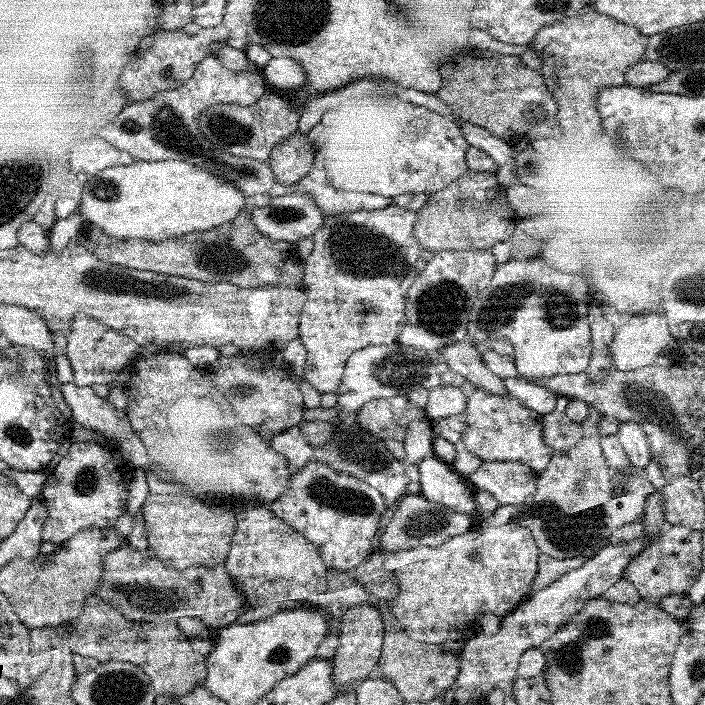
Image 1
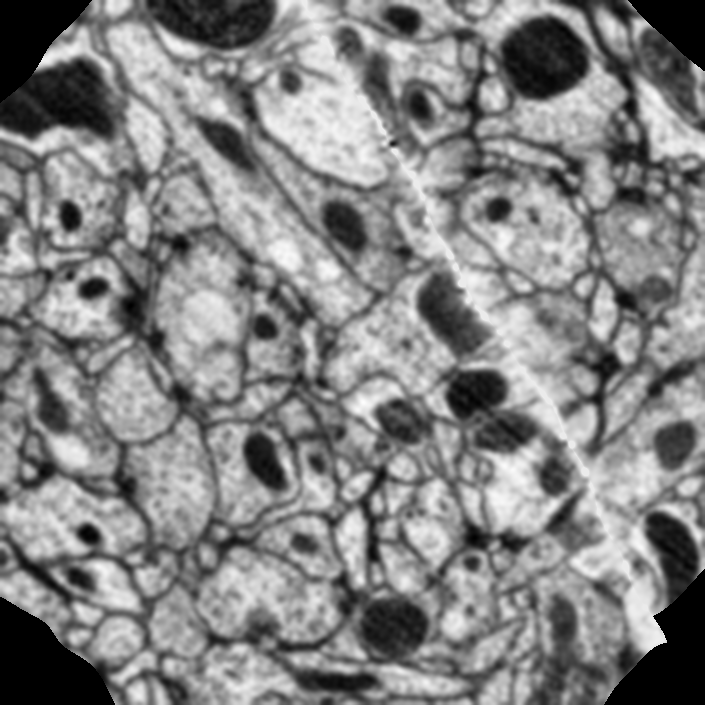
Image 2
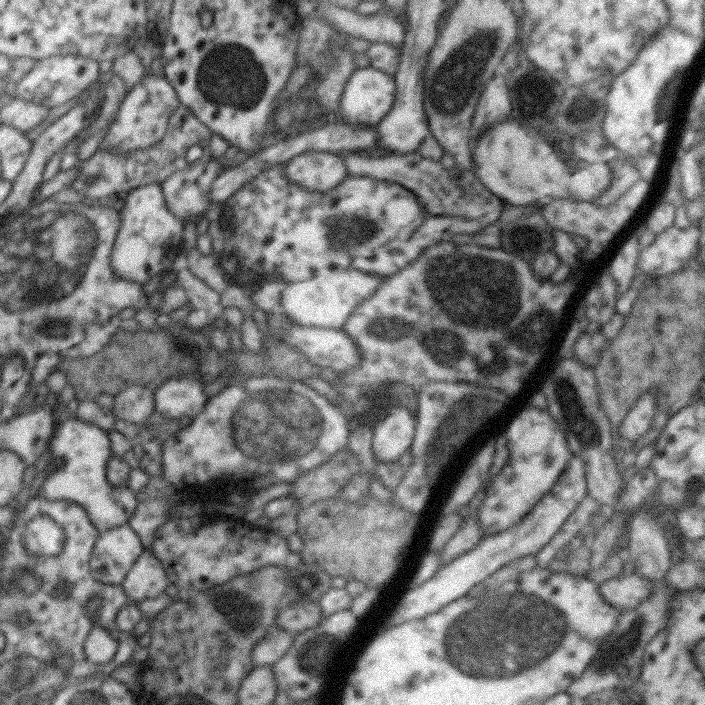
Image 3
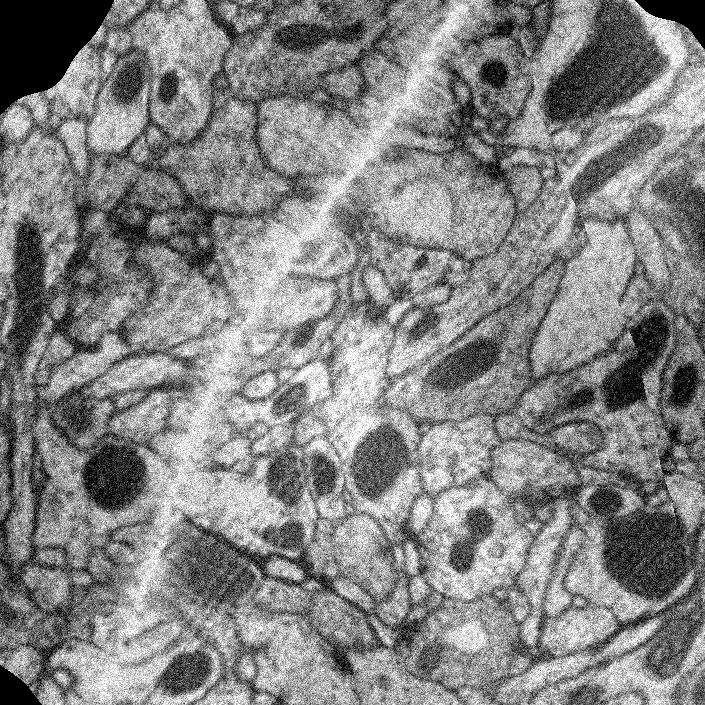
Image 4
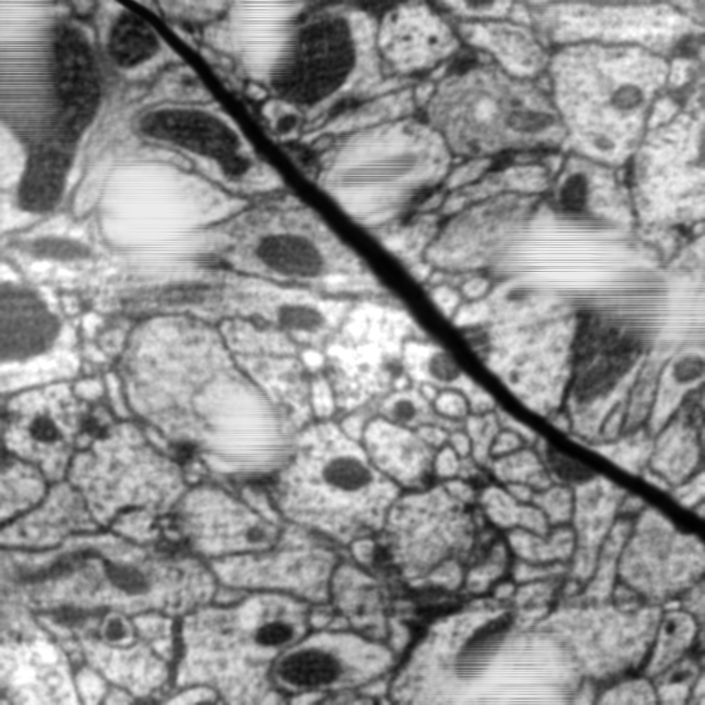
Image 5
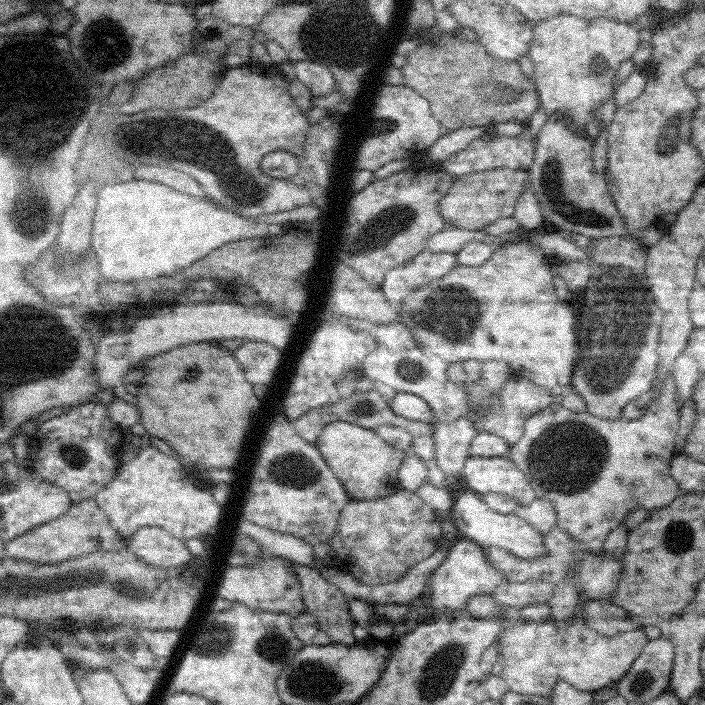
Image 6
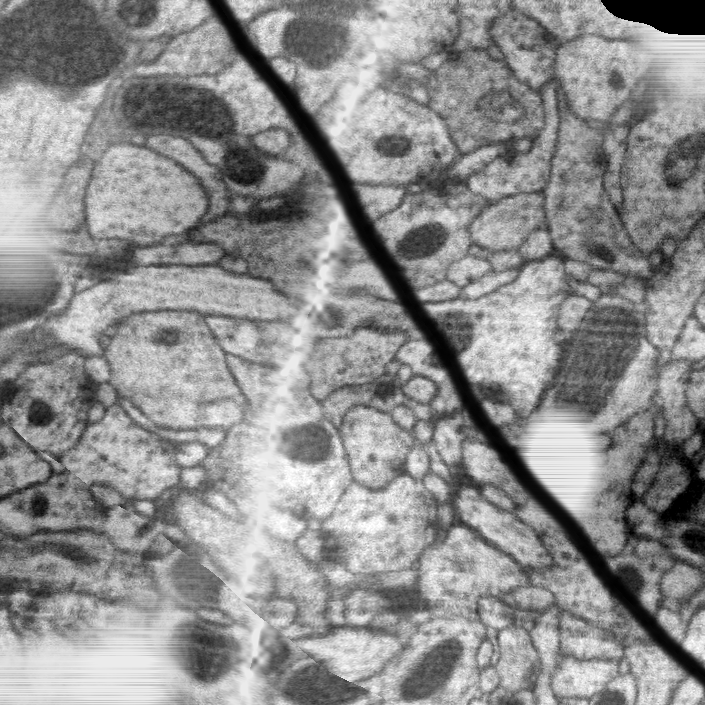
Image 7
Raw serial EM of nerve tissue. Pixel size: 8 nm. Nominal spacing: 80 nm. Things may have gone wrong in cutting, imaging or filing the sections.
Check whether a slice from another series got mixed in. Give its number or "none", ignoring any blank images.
3

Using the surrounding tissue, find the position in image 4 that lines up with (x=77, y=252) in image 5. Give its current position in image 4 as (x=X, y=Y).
(x=597, y=175)

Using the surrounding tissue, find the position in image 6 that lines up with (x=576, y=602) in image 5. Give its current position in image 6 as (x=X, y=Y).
(x=555, y=618)

